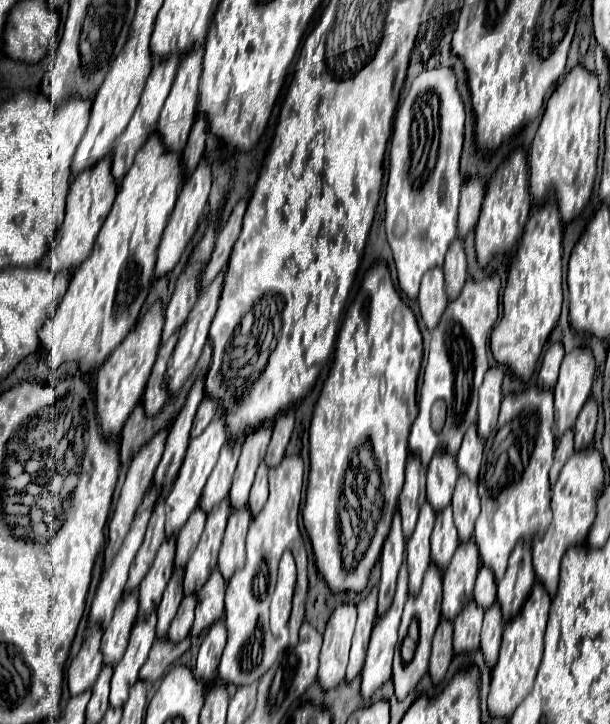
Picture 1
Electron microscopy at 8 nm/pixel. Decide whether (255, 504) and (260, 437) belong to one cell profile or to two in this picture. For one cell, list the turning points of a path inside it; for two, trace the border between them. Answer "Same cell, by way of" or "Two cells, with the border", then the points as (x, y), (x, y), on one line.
Two cells, with the border (248, 505), (249, 494), (255, 479), (257, 468), (259, 467), (259, 464), (262, 461), (264, 461)

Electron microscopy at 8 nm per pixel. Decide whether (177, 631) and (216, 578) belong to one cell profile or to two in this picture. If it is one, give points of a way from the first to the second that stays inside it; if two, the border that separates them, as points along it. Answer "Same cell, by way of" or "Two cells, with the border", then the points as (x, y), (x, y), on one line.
Two cells, with the border (191, 634), (190, 631), (193, 627), (198, 591)

